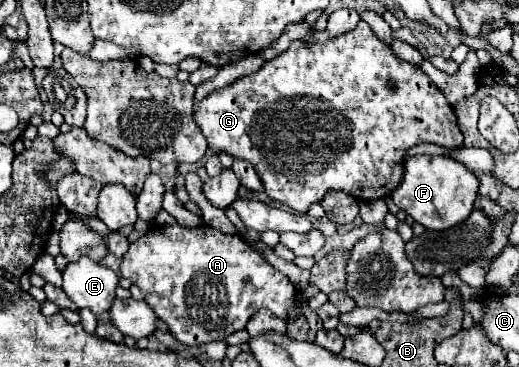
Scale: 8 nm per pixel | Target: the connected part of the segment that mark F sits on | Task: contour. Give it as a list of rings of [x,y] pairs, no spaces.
[[[417,154],[405,160],[405,172],[401,184],[393,190],[393,202],[405,210],[415,222],[427,230],[445,230],[461,224],[473,210],[477,198],[479,180],[463,164],[451,160],[449,156],[427,156]]]

